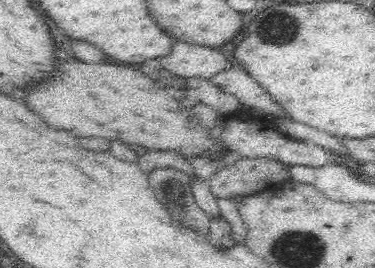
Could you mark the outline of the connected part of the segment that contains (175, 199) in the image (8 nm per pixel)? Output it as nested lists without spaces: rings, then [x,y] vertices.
[[[156,167],[147,172],[154,196],[186,227],[194,227],[208,236],[210,217],[196,204],[189,176],[174,167]]]

